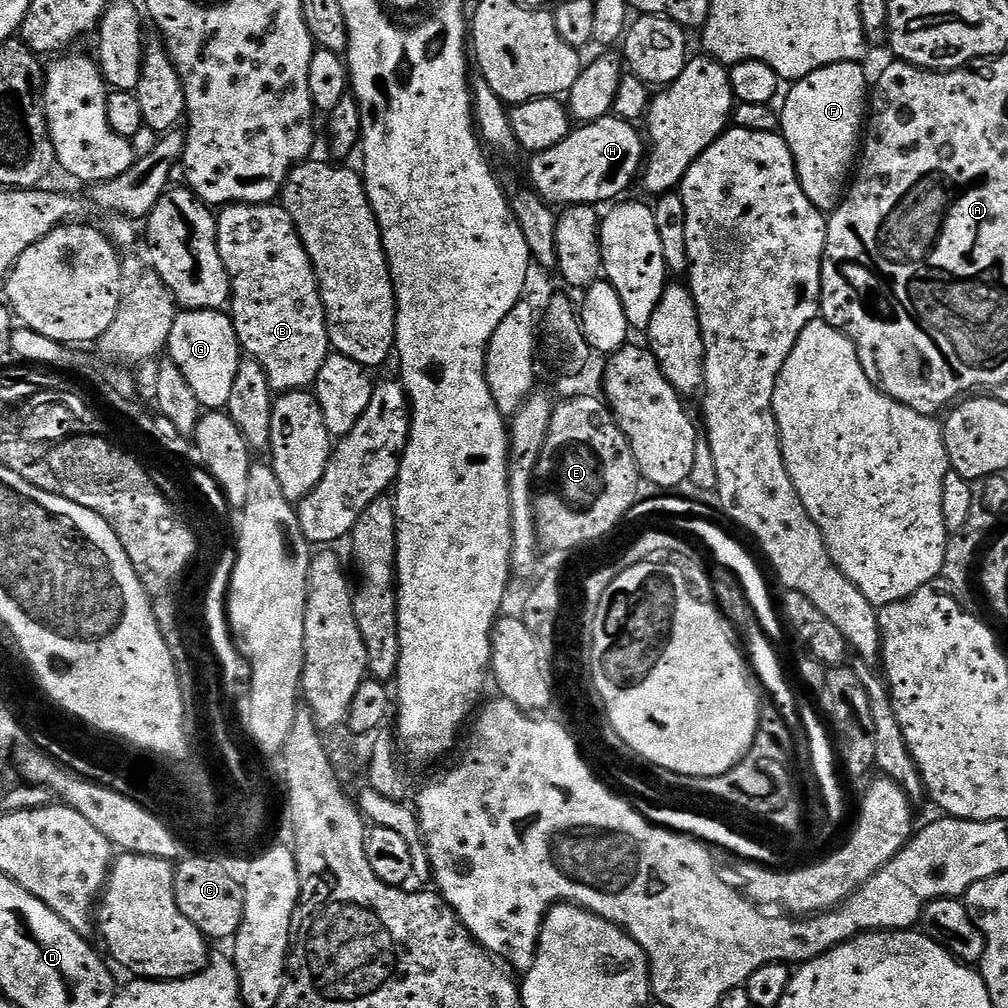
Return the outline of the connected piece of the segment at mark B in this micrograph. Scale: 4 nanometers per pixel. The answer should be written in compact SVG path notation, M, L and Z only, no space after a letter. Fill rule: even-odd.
M276 202L221 207L216 216L216 241L232 280L230 315L241 349L266 370L270 386L277 393L311 389L322 362L330 355L328 323L314 266L290 214Z

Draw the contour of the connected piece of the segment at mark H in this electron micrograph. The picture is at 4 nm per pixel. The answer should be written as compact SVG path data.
M615 114L573 127L566 138L529 159L527 183L553 206L601 206L623 197L632 179L641 175L646 159L646 140L636 127Z

